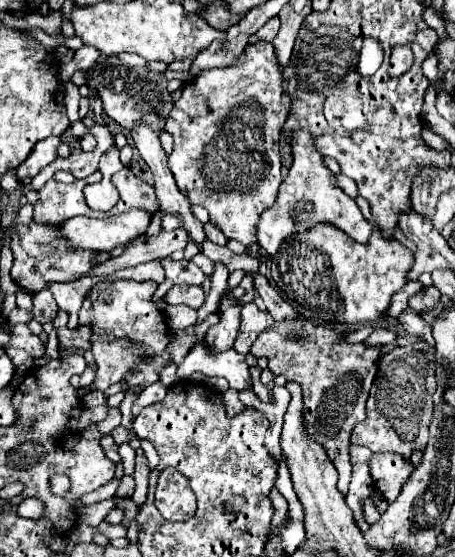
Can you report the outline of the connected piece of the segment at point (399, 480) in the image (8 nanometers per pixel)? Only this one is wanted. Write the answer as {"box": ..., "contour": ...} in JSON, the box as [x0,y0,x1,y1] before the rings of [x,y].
{"box":[369,453,413,503],"contour":[[[373,453],[369,465],[375,489],[385,497],[387,503],[393,503],[413,471],[411,461],[403,459],[399,453]]]}

